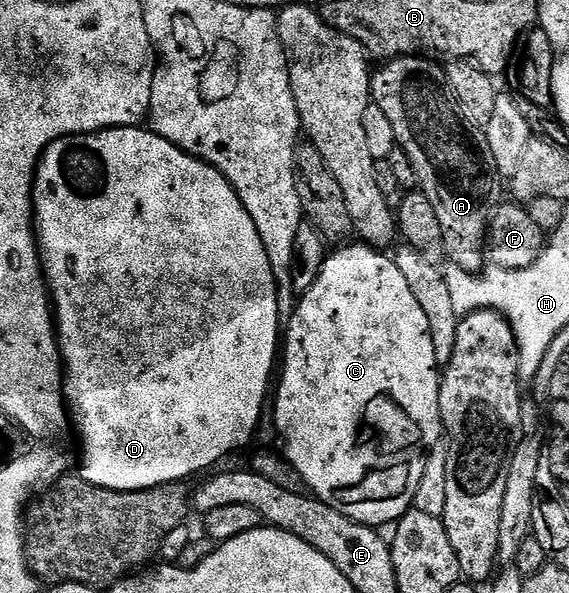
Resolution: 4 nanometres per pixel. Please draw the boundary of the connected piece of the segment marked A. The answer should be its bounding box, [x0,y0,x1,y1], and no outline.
[371,54,502,273]

